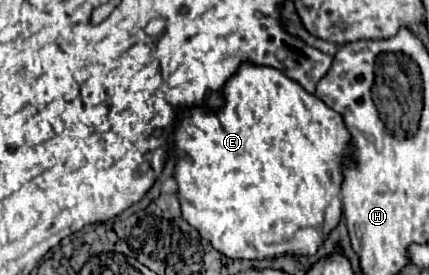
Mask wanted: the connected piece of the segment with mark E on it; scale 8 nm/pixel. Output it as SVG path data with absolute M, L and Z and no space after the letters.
M242 62L238 72L228 78L228 82L222 88L224 106L216 112L208 112L206 108L184 108L180 114L178 124L174 126L174 154L176 154L176 166L174 166L174 180L178 184L178 200L182 208L184 220L194 226L202 238L210 240L210 244L216 250L222 250L228 258L272 258L280 254L304 254L312 256L316 254L318 246L324 240L324 234L328 234L342 216L342 198L340 198L340 186L342 186L342 170L338 170L338 158L346 154L346 128L342 126L342 116L328 108L316 94L306 92L296 80L290 80L284 76L278 68L270 66L258 66L252 62Z

